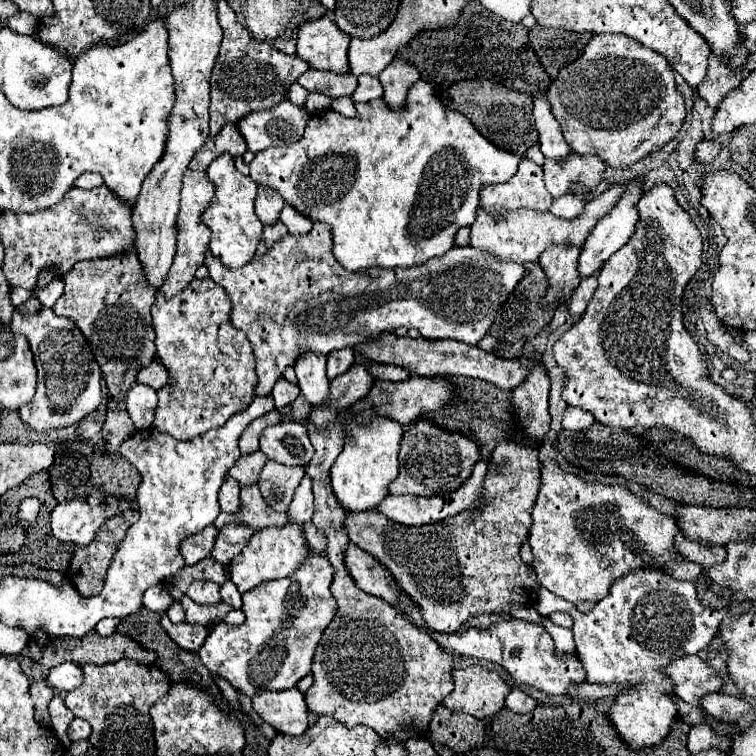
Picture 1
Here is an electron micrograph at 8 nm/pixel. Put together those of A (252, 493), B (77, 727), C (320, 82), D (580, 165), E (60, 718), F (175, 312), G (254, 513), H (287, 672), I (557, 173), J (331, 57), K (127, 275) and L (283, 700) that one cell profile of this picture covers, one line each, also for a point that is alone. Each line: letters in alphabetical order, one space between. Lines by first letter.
A G
B
C
D I
E
F
H
J
K
L

